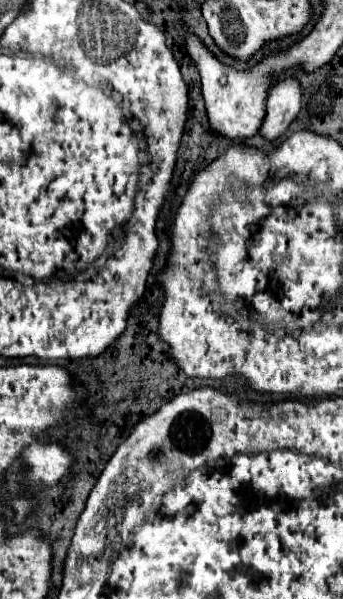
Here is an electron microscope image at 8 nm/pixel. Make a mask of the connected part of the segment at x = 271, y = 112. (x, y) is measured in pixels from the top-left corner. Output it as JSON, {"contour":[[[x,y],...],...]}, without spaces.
{"contour":[[[285,78],[279,82],[267,98],[267,114],[261,126],[261,132],[267,140],[281,136],[291,120],[299,114],[301,108],[301,86],[297,78]]]}

